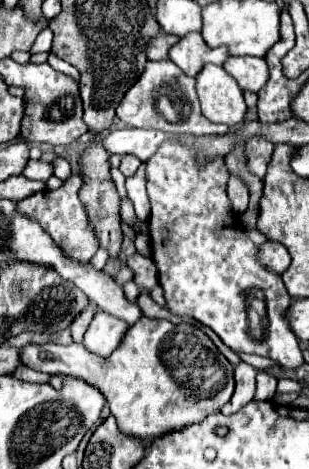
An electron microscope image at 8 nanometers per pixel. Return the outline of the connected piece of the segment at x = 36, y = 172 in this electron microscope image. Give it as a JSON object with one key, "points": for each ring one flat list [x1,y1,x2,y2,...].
{"points":[[29,161,27,169,23,171,23,175,27,179,39,179,39,181,47,181,49,175,53,175,53,165,45,163,45,161]]}

